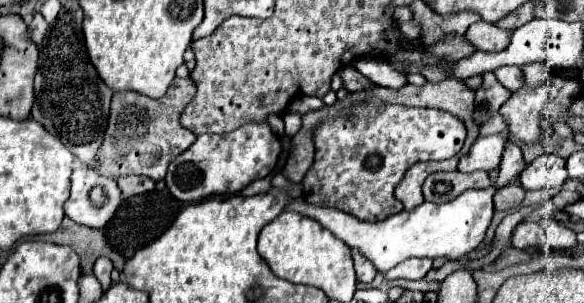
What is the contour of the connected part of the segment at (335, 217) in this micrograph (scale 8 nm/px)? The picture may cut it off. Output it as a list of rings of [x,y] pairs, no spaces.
[[[494,186],[484,190],[466,190],[452,202],[446,204],[424,202],[414,210],[402,210],[400,214],[394,214],[376,224],[362,222],[334,208],[316,208],[312,204],[306,204],[304,198],[296,198],[294,202],[290,202],[288,210],[296,210],[304,216],[318,220],[334,236],[344,240],[352,250],[358,250],[368,260],[372,260],[378,272],[388,272],[390,268],[408,258],[440,258],[440,256],[460,258],[476,250],[482,244],[486,230],[492,222],[494,192],[496,192]]]

